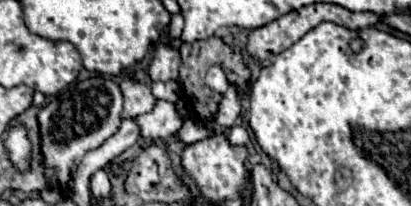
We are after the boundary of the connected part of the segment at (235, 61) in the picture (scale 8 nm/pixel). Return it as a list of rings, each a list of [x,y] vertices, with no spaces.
[[[210,37],[210,39],[202,39],[202,41],[194,41],[194,43],[182,43],[180,45],[180,55],[182,55],[182,65],[180,65],[180,79],[182,79],[182,87],[184,87],[184,95],[192,101],[194,111],[198,113],[198,117],[202,115],[202,111],[208,111],[212,117],[218,113],[218,105],[222,101],[222,95],[216,91],[208,91],[204,77],[210,65],[220,65],[230,79],[230,85],[234,85],[238,89],[238,93],[248,93],[248,83],[252,77],[250,67],[246,65],[244,57],[240,51],[236,51],[234,47],[230,47],[228,43],[224,43],[220,37]]]

